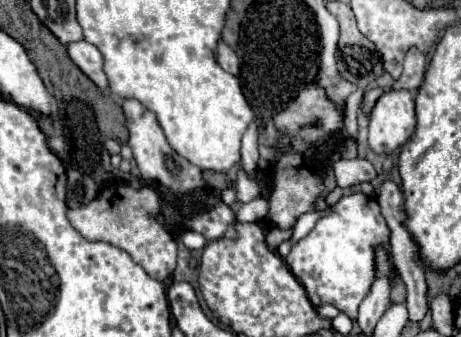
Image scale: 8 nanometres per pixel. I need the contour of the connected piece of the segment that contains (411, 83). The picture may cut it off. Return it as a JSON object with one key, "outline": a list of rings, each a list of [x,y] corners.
{"outline":[[[408,48],[402,76],[392,84],[398,90],[416,90],[426,72],[426,56],[418,48]]]}

